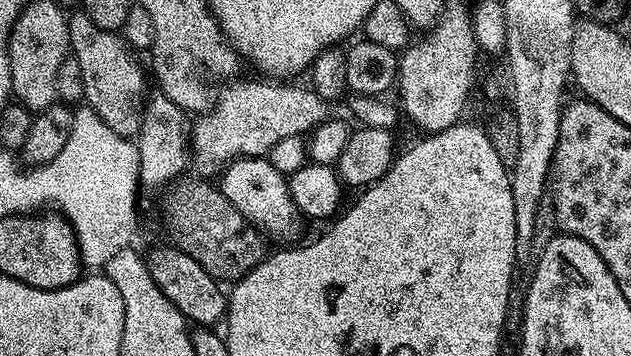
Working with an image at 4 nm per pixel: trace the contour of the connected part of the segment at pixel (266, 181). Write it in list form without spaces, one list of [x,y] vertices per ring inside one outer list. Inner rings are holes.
[[[267,157],[235,158],[224,167],[218,178],[218,185],[226,200],[230,200],[230,204],[234,204],[234,208],[238,208],[238,212],[242,212],[242,216],[246,216],[246,220],[252,223],[261,234],[265,236],[273,234],[276,238],[292,238],[288,240],[299,239],[296,237],[300,234],[302,215],[290,196],[288,179],[282,172],[278,172],[278,168],[274,168],[274,164],[268,162]]]

